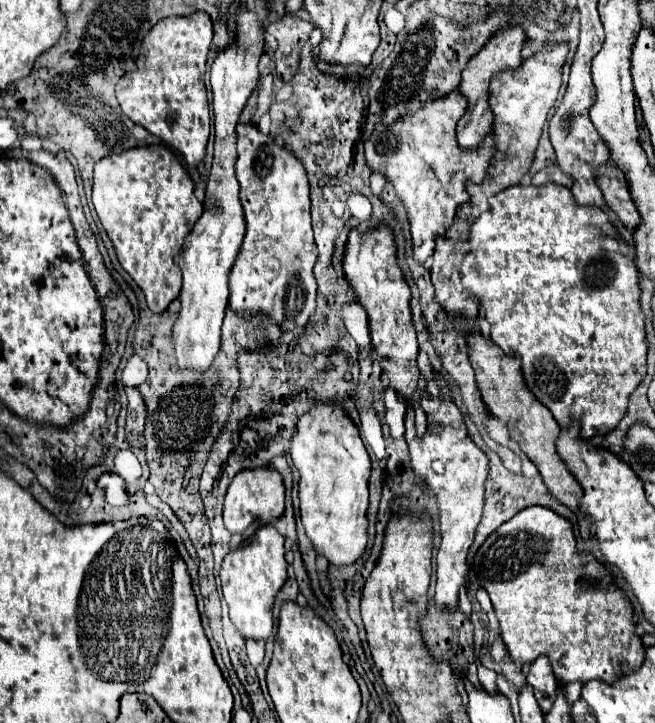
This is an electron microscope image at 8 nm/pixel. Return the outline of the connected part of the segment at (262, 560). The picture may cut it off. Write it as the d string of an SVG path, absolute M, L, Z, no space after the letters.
M274 526L258 528L256 534L240 546L240 550L230 552L220 568L224 600L230 608L230 620L240 630L246 640L268 640L274 628L272 608L276 594L286 582L286 560L284 560L284 538Z

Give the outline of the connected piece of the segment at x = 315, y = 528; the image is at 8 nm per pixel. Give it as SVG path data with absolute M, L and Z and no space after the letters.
M316 404L310 412L300 416L296 434L292 438L290 456L294 466L300 472L298 496L300 496L300 518L306 530L306 536L312 542L316 554L324 556L336 568L344 568L354 564L364 552L368 544L368 478L370 478L370 458L360 440L358 428L346 416L340 406L324 406Z

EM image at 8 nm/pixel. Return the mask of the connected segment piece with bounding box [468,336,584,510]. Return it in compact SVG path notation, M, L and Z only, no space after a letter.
M472 336L472 340L468 340L468 346L470 346L470 360L472 360L472 366L476 372L476 382L478 382L482 400L484 400L486 408L490 410L490 414L506 424L510 438L516 440L520 450L536 464L550 494L558 502L568 506L570 510L578 510L578 504L580 504L580 498L584 496L584 492L582 492L582 486L578 484L578 480L568 472L568 468L564 468L564 462L560 460L560 456L556 452L556 440L560 436L560 426L556 424L556 420L548 412L548 408L544 408L528 392L522 372L520 372L520 360L516 356L504 354L494 342L484 340L482 336Z

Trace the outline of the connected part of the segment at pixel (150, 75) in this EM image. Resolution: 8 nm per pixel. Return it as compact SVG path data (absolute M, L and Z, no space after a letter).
M194 12L186 18L164 18L144 38L140 56L136 58L136 70L124 74L116 84L116 98L122 112L134 124L140 124L170 148L178 150L188 168L202 164L211 133L209 101L204 88L210 46L212 22L208 14Z

